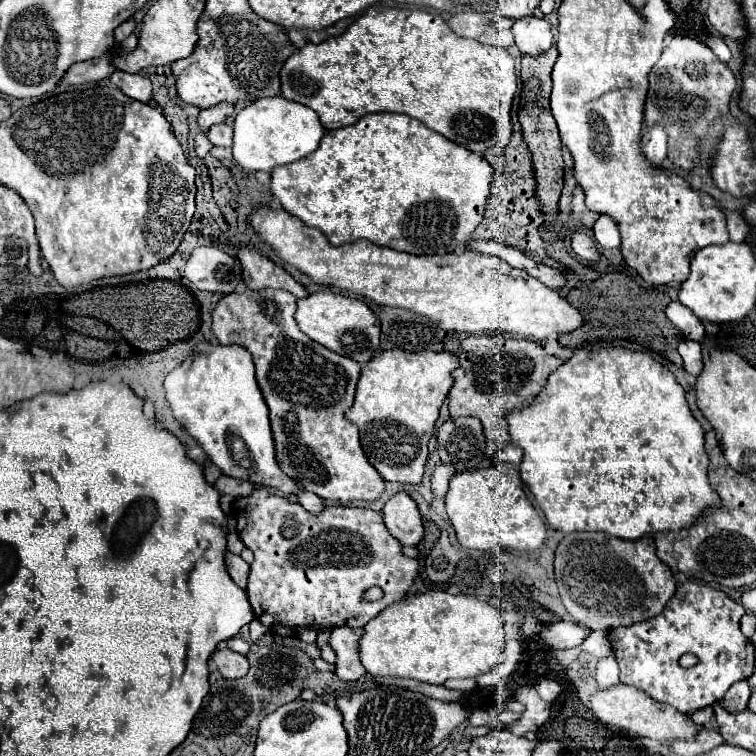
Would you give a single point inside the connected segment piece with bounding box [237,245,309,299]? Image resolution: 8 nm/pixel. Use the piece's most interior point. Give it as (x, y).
(259, 272)

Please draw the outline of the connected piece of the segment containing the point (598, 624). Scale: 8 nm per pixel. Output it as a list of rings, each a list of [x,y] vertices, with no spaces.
[[[603,533],[565,535],[555,551],[555,581],[575,623],[603,631],[659,615],[677,587],[671,569],[655,555],[653,537],[623,541]]]

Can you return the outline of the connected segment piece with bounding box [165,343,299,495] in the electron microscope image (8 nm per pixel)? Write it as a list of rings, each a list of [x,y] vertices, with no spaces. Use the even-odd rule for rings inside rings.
[[[211,345],[203,347],[203,353],[195,353],[187,357],[187,361],[181,363],[181,367],[173,369],[165,377],[165,397],[171,405],[171,411],[177,419],[177,423],[189,431],[191,437],[203,447],[205,455],[211,459],[215,467],[221,469],[223,475],[235,477],[241,481],[249,481],[253,485],[265,485],[281,491],[283,495],[297,495],[299,483],[291,477],[287,477],[277,459],[275,459],[275,443],[271,435],[269,425],[269,413],[267,405],[259,393],[257,381],[255,381],[255,365],[251,355],[239,347],[239,345]]]

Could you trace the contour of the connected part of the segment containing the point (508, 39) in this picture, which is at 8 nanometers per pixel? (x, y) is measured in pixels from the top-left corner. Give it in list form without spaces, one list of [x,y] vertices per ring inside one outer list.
[[[457,13],[453,15],[447,25],[457,33],[463,35],[467,39],[475,39],[479,43],[487,43],[493,47],[511,47],[513,41],[513,33],[511,33],[511,25],[513,21],[503,17],[501,13]]]

